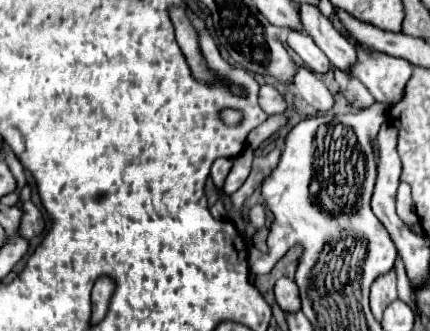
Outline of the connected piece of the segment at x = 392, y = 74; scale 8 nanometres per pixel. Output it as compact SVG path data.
M358 46L358 58L354 66L350 66L348 74L358 78L376 98L376 102L390 106L400 100L402 90L412 74L412 66L404 58L394 58L380 54L378 50Z

